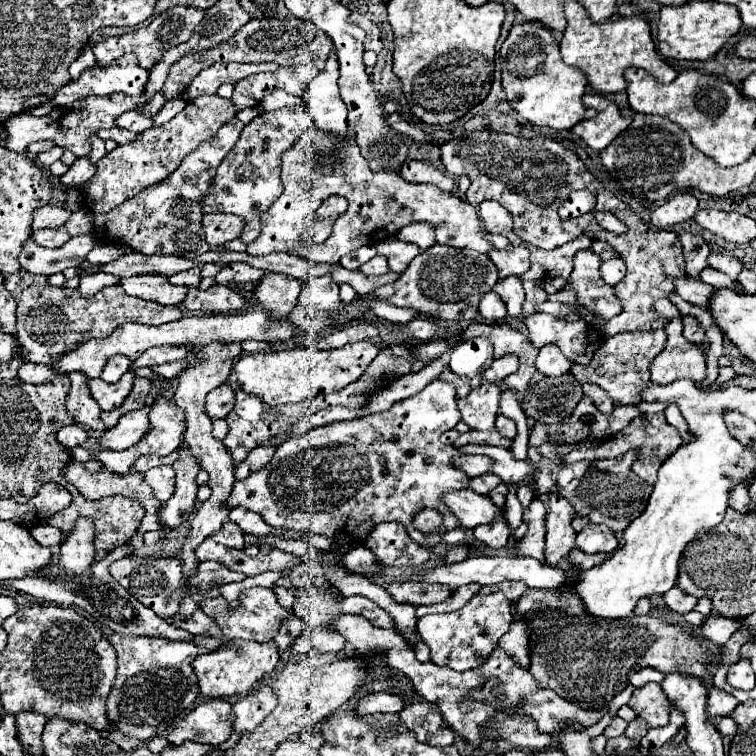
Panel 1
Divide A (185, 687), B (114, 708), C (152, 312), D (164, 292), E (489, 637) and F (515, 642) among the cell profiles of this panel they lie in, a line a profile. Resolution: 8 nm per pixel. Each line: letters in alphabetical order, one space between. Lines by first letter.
A B
C
D
E
F

